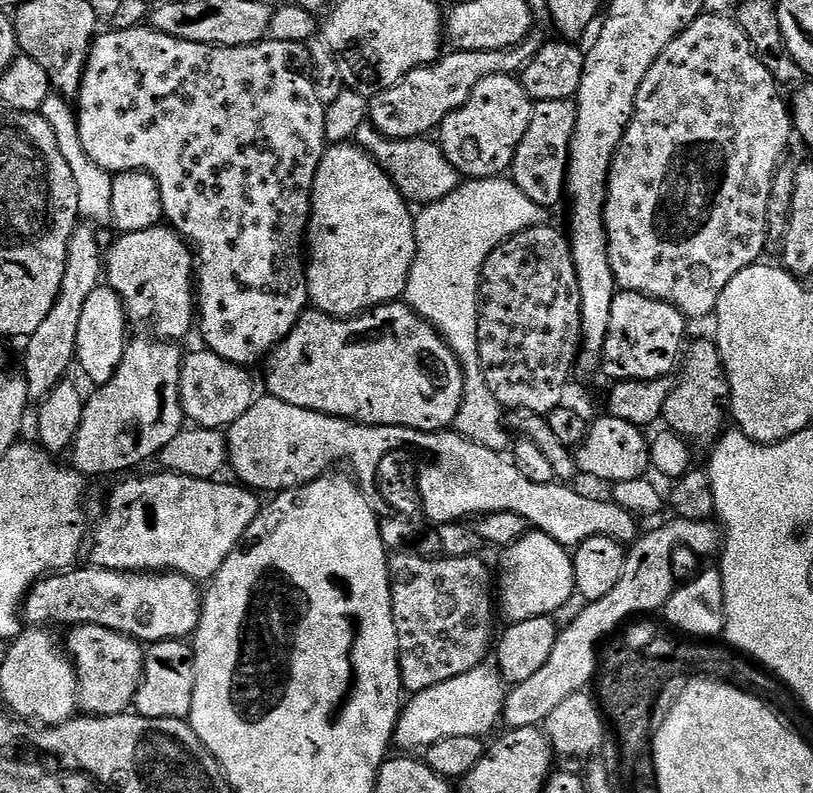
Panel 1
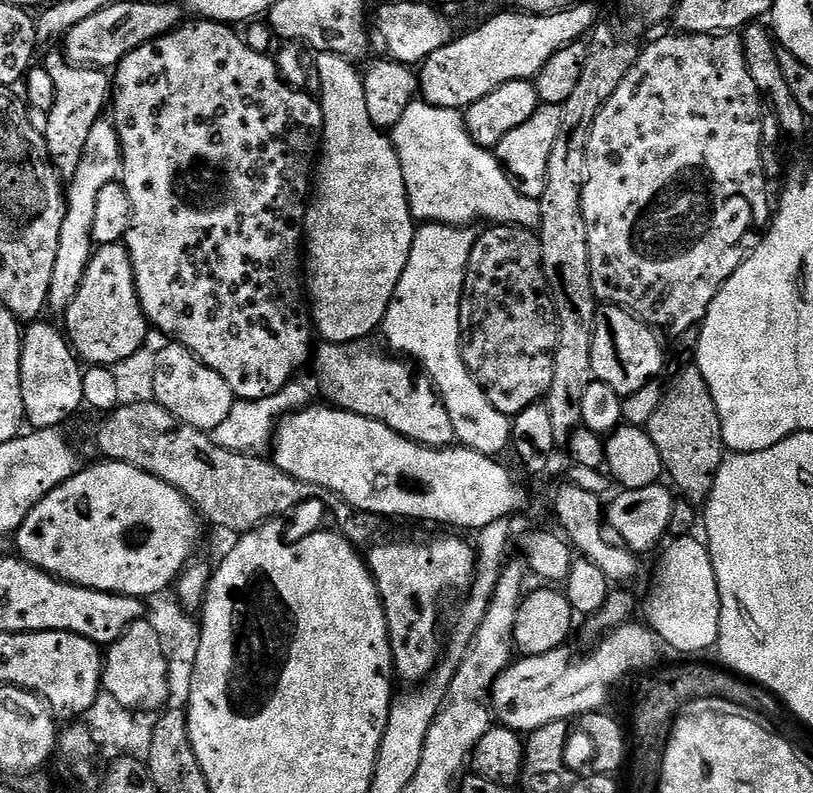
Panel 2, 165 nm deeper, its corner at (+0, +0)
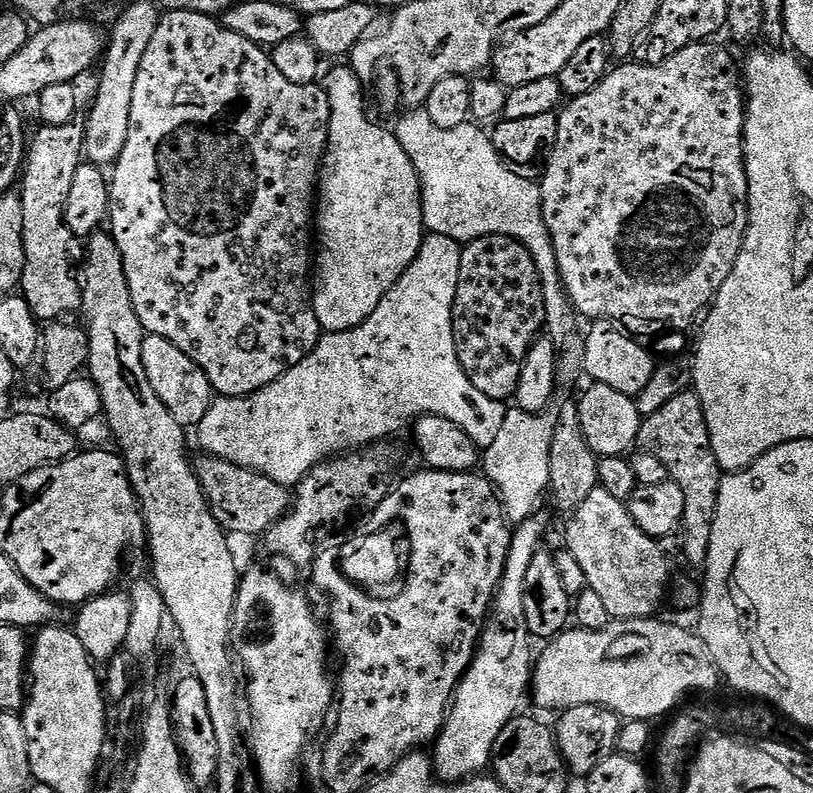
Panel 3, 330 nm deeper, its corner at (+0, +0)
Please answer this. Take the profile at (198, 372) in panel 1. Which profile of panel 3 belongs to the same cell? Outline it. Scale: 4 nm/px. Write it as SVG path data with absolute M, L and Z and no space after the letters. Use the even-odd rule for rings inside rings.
M145 335L142 342L142 366L162 406L166 406L166 410L170 410L173 418L184 425L185 429L195 429L196 425L202 422L202 418L206 418L206 412L210 410L214 399L210 378L206 378L198 362L182 354L182 350L174 346L174 342L166 342L166 338Z

